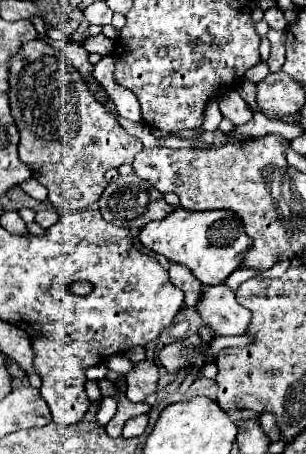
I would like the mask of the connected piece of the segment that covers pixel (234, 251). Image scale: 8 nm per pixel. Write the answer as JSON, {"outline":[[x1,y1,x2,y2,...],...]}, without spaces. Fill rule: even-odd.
{"outline":[[177,209,161,221,147,223,139,231,139,243,153,253,167,257,171,263,185,265,205,285,223,283,245,259,251,239,243,231,243,223,229,211,187,211]]}

